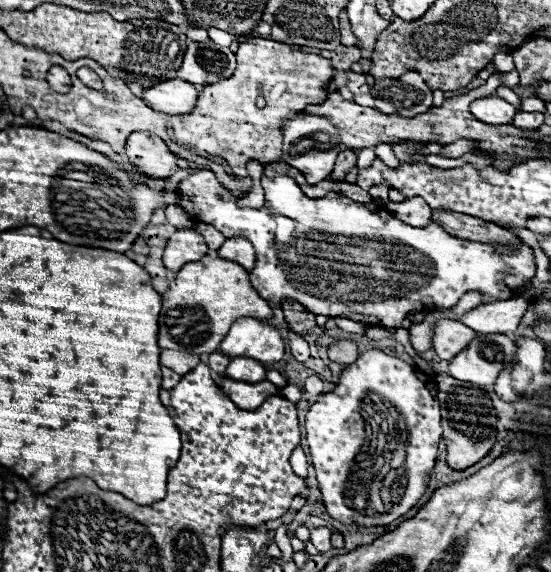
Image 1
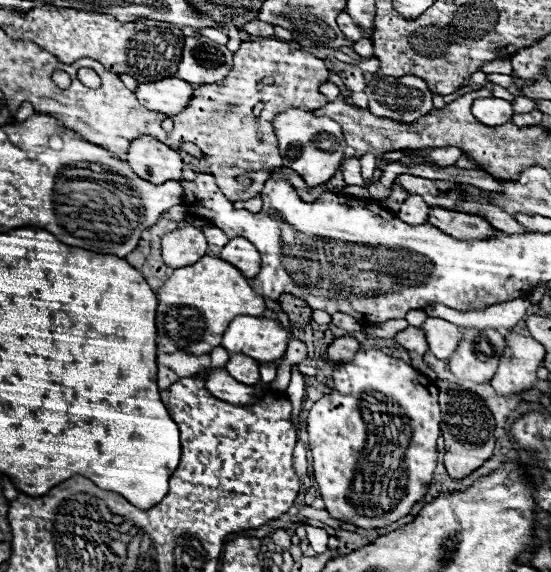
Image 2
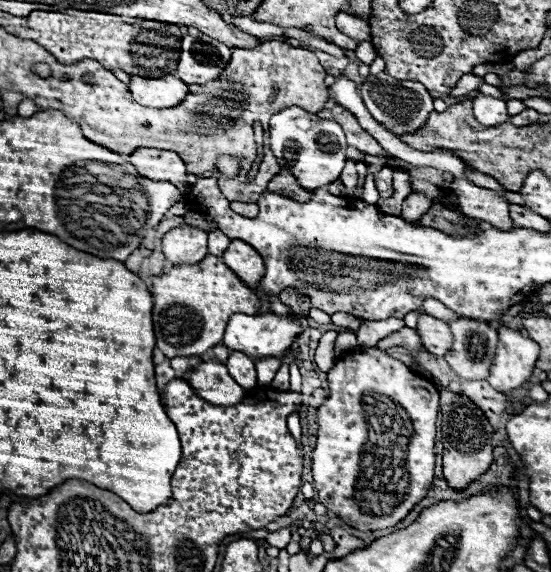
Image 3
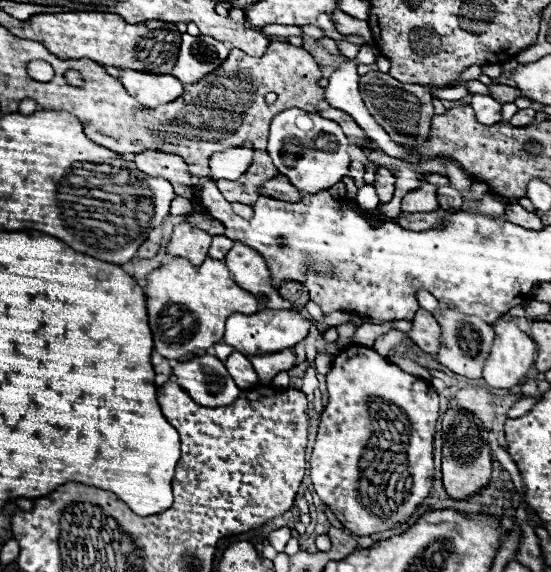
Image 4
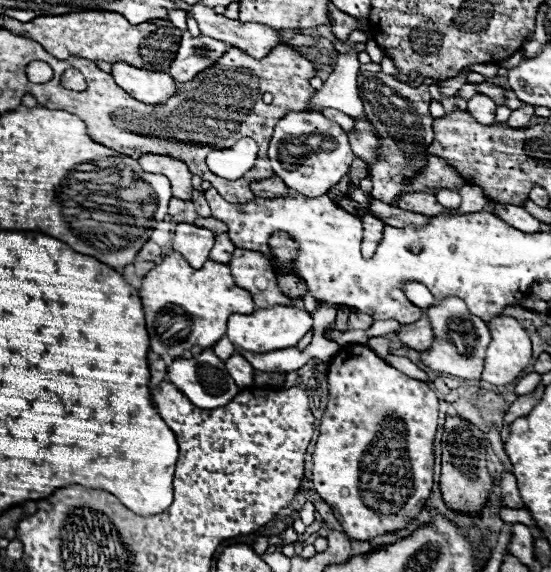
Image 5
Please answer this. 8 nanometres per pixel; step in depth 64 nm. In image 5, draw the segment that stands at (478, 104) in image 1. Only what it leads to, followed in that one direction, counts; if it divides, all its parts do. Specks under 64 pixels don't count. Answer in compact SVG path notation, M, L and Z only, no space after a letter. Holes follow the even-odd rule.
M476 94L472 100L468 100L468 108L466 108L480 124L494 124L494 110L496 104L482 94Z

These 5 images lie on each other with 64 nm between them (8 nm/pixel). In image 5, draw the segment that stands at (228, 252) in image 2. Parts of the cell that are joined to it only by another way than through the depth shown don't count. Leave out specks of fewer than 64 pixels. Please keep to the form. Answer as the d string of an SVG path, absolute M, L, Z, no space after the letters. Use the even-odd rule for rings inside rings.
M236 248L232 252L230 270L236 284L252 294L258 308L288 304L290 298L280 292L274 268L262 252Z

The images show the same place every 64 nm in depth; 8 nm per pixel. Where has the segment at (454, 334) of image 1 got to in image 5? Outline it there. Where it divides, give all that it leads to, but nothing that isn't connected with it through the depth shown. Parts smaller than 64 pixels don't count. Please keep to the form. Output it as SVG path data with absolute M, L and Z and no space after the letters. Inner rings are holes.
M422 314L422 318L420 318L418 322L406 324L406 326L402 326L400 330L396 330L394 334L396 334L396 338L398 338L404 346L408 346L408 348L412 348L412 350L418 350L418 352L428 350L430 344L432 344L432 340L434 340L434 332L432 332L432 328L430 328L430 324L428 324L426 314Z

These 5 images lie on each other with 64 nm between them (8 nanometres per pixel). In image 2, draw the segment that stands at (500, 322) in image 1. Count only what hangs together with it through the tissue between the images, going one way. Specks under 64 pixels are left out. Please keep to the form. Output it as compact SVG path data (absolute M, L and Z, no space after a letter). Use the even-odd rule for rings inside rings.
M516 298L516 300L504 302L504 304L490 306L486 310L480 310L480 312L456 312L456 310L444 306L444 304L432 302L424 308L424 312L428 316L442 318L442 320L448 320L448 322L460 324L460 326L494 328L498 332L506 332L506 330L512 330L518 324L518 320L522 320L522 316L526 314L526 310L530 306L532 306L530 300Z

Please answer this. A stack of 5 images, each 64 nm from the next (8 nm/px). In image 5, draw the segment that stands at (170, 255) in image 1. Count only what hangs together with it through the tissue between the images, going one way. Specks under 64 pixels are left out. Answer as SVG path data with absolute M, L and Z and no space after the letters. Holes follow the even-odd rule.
M180 222L174 234L174 252L182 254L192 268L202 268L214 246L214 234L208 228Z

